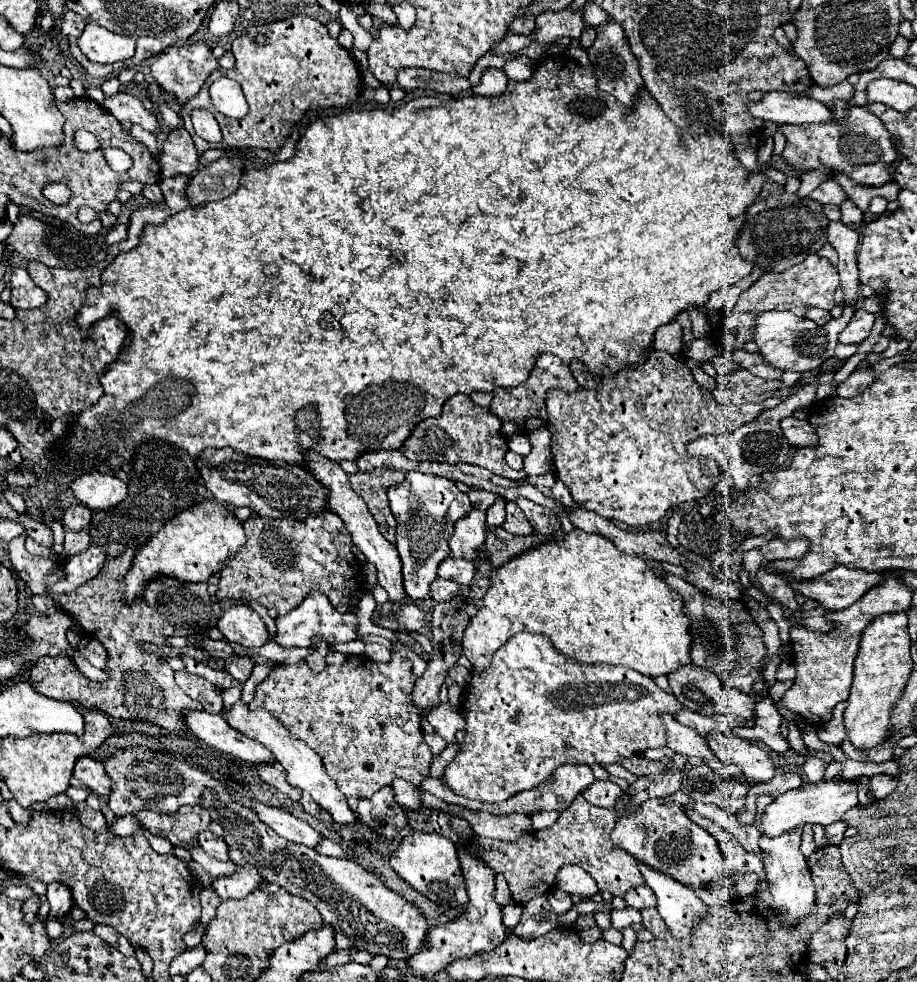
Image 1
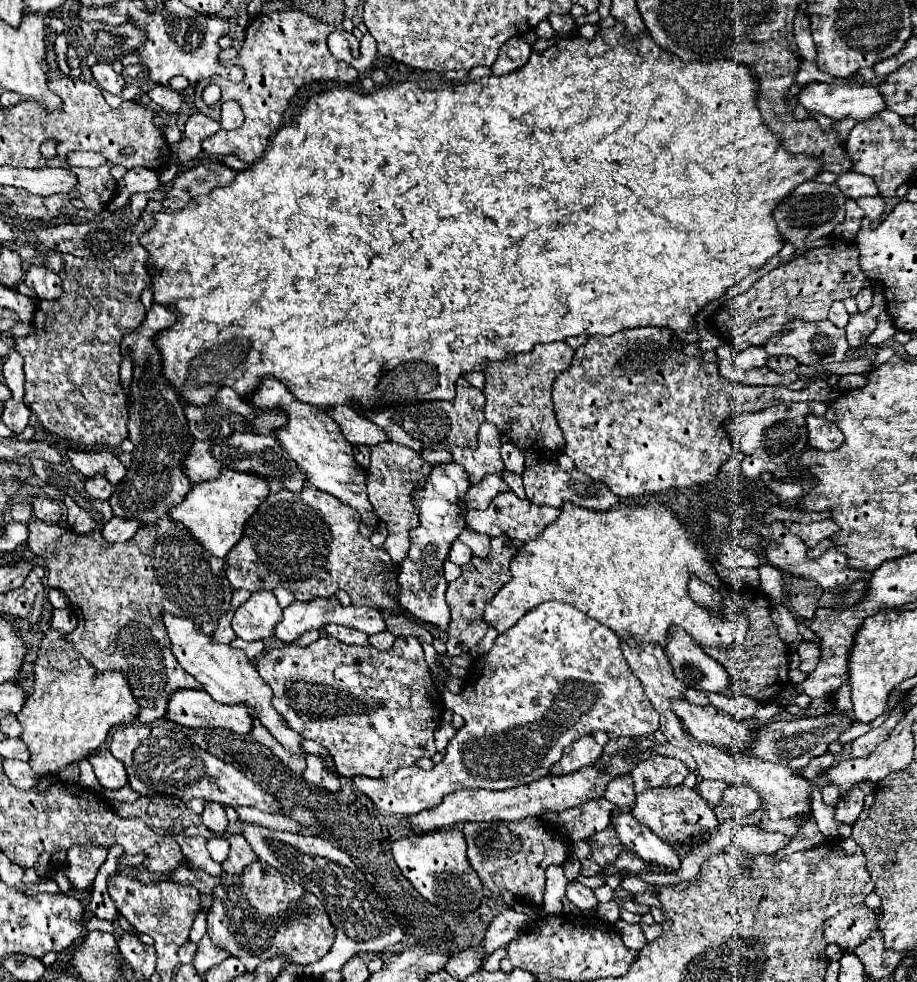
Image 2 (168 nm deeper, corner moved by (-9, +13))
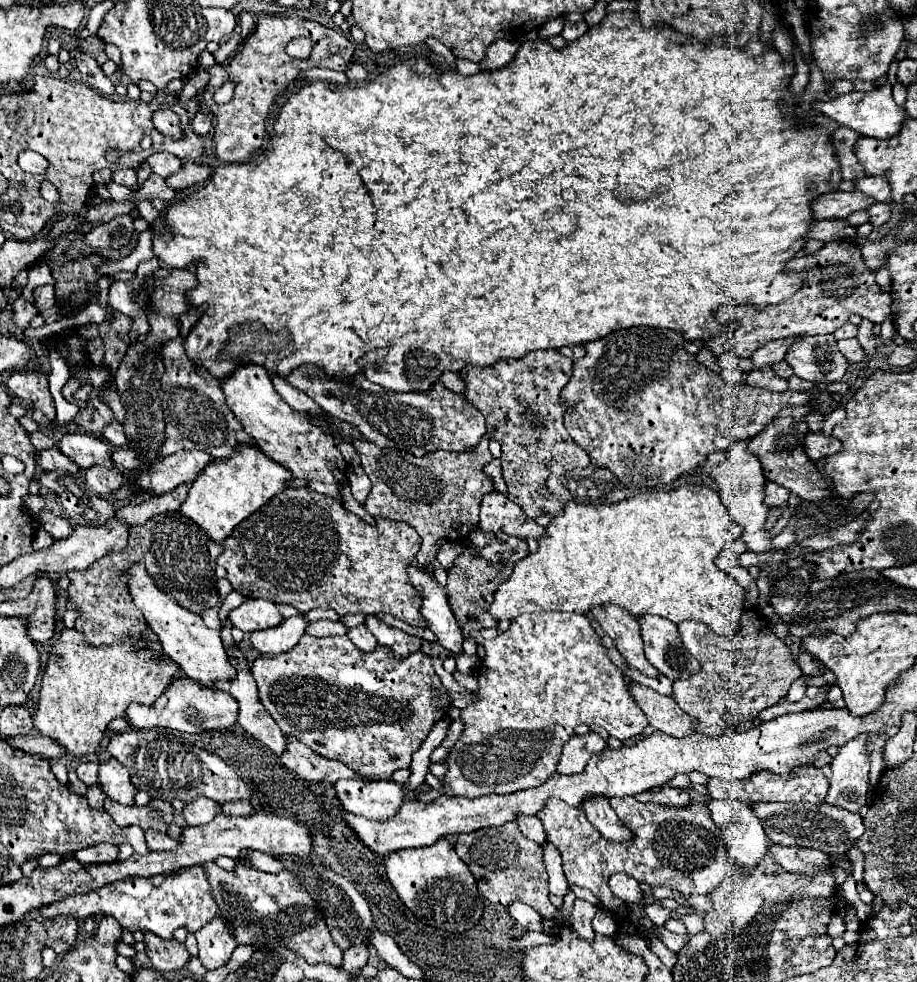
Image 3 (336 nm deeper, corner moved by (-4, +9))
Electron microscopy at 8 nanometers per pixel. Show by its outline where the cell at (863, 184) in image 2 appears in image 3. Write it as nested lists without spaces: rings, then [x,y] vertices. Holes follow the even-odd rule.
[[[864,177],[854,181],[856,191],[872,197],[874,201],[890,201],[890,185],[882,177]]]

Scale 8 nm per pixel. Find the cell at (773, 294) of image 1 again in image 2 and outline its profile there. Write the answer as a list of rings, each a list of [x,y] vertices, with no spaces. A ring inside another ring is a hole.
[[[836,238],[819,249],[807,251],[787,265],[769,271],[757,279],[747,293],[727,301],[721,309],[721,315],[713,315],[713,323],[723,329],[719,335],[729,343],[765,345],[767,337],[789,331],[787,325],[793,321],[791,317],[797,317],[805,323],[827,319],[833,301],[855,297],[863,287],[871,285],[869,277],[859,267],[858,257],[859,250],[855,242]]]

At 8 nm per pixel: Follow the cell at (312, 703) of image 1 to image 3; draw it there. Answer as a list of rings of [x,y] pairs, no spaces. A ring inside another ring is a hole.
[[[306,633],[286,653],[256,657],[250,673],[258,683],[260,703],[280,725],[282,735],[296,737],[318,755],[344,763],[368,781],[386,781],[396,769],[408,769],[412,753],[450,707],[450,697],[422,651],[396,657],[390,647],[380,645],[372,653],[362,653],[348,637],[316,639]]]

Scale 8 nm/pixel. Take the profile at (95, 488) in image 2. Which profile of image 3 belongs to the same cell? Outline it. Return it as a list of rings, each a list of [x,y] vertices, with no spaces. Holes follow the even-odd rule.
[[[90,467],[86,469],[86,483],[98,493],[108,497],[114,489],[118,489],[124,483],[124,475],[118,469],[106,469],[106,467]]]

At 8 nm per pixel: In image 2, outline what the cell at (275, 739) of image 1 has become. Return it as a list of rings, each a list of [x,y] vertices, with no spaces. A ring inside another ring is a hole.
[[[171,613],[163,615],[163,623],[167,627],[167,637],[171,641],[171,651],[175,655],[175,659],[179,661],[179,665],[193,675],[203,689],[219,703],[245,703],[249,707],[255,707],[259,721],[269,729],[269,733],[283,743],[285,749],[289,749],[291,753],[297,755],[305,755],[299,747],[301,743],[301,735],[295,733],[293,729],[289,729],[283,721],[283,717],[275,711],[275,707],[271,705],[271,697],[273,691],[267,683],[263,683],[263,677],[257,673],[257,669],[249,663],[249,659],[245,657],[245,653],[241,649],[233,649],[231,645],[225,643],[217,643],[213,641],[211,635],[205,635],[199,625],[195,625],[191,619],[185,617],[177,617]]]

